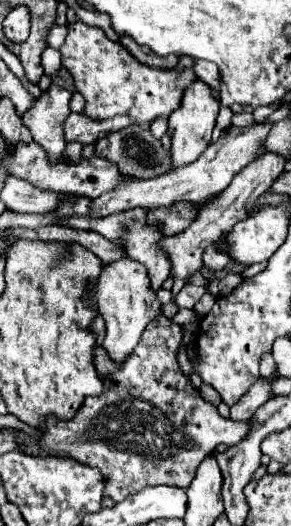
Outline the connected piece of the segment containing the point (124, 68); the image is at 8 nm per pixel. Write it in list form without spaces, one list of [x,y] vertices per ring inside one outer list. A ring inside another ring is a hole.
[[[83,21],[67,25],[67,37],[61,45],[61,65],[73,77],[75,89],[85,97],[83,113],[91,119],[113,115],[129,115],[137,125],[147,127],[155,117],[169,117],[181,103],[185,85],[195,81],[191,69],[157,69],[139,63],[129,51],[115,41],[109,41],[99,27],[89,27]]]

